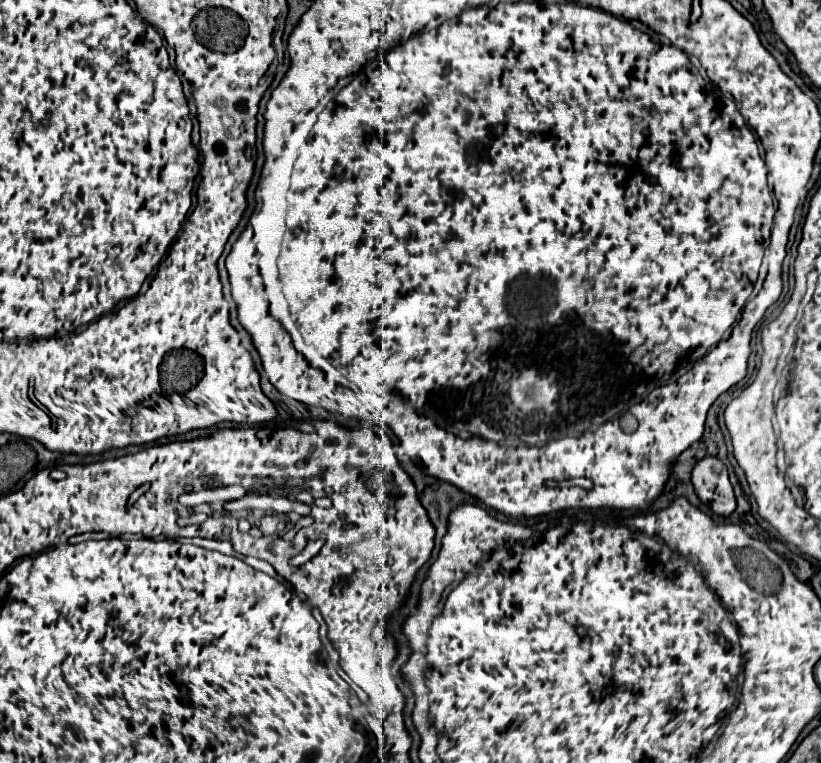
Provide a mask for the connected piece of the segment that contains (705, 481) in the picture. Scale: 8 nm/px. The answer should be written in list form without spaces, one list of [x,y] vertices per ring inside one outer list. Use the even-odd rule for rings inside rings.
[[[705,456],[693,470],[693,486],[697,496],[709,504],[709,508],[719,516],[729,516],[737,502],[733,496],[733,488],[729,482],[727,466],[715,458]]]

